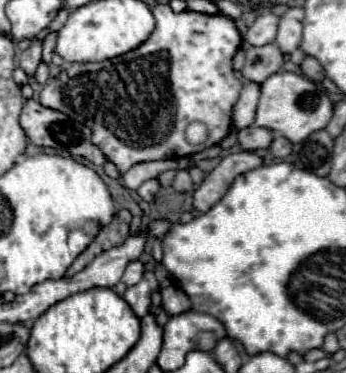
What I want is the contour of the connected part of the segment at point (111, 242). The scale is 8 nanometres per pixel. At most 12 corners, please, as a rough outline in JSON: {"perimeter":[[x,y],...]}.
{"perimeter":[[129,210],[117,212],[77,256],[65,276],[83,270],[101,252],[129,236]]}

